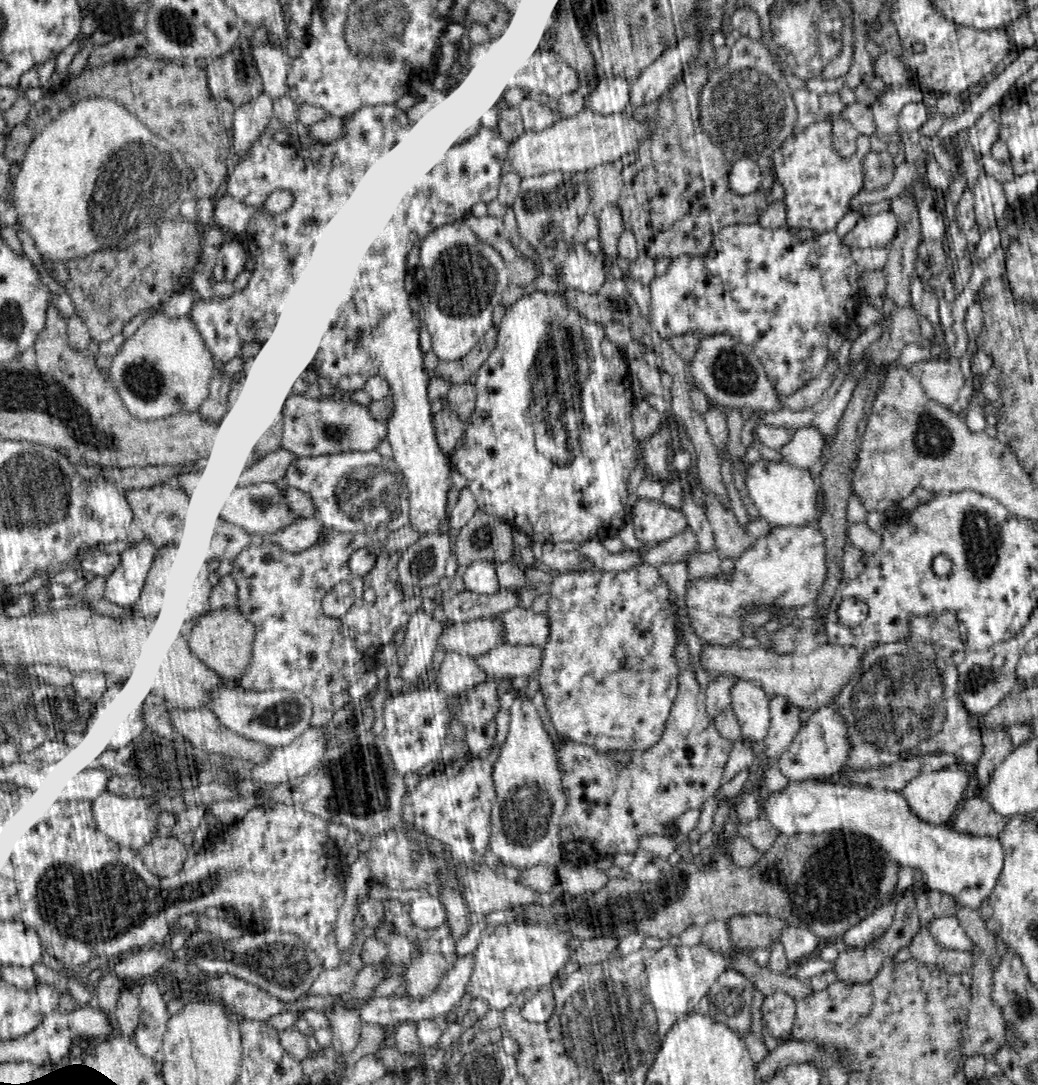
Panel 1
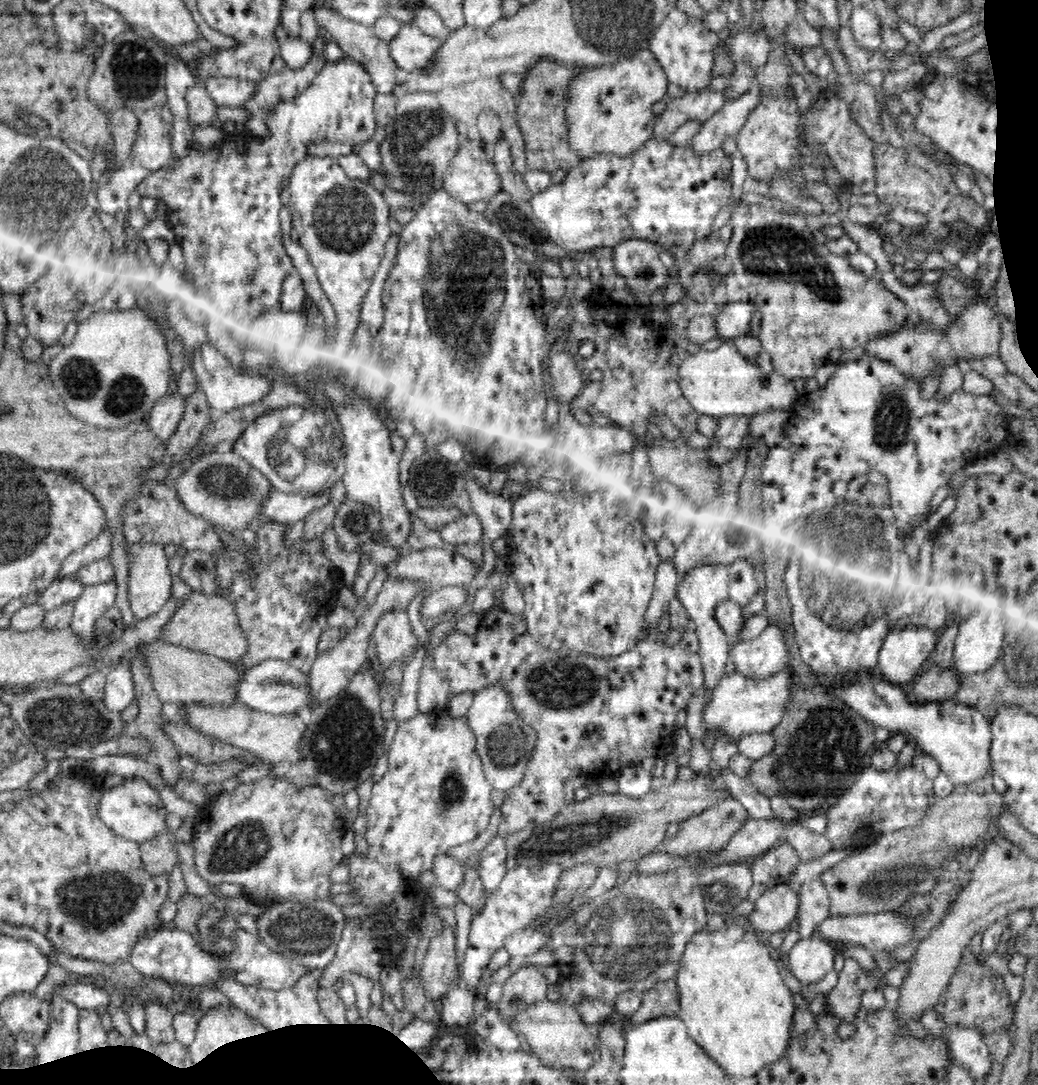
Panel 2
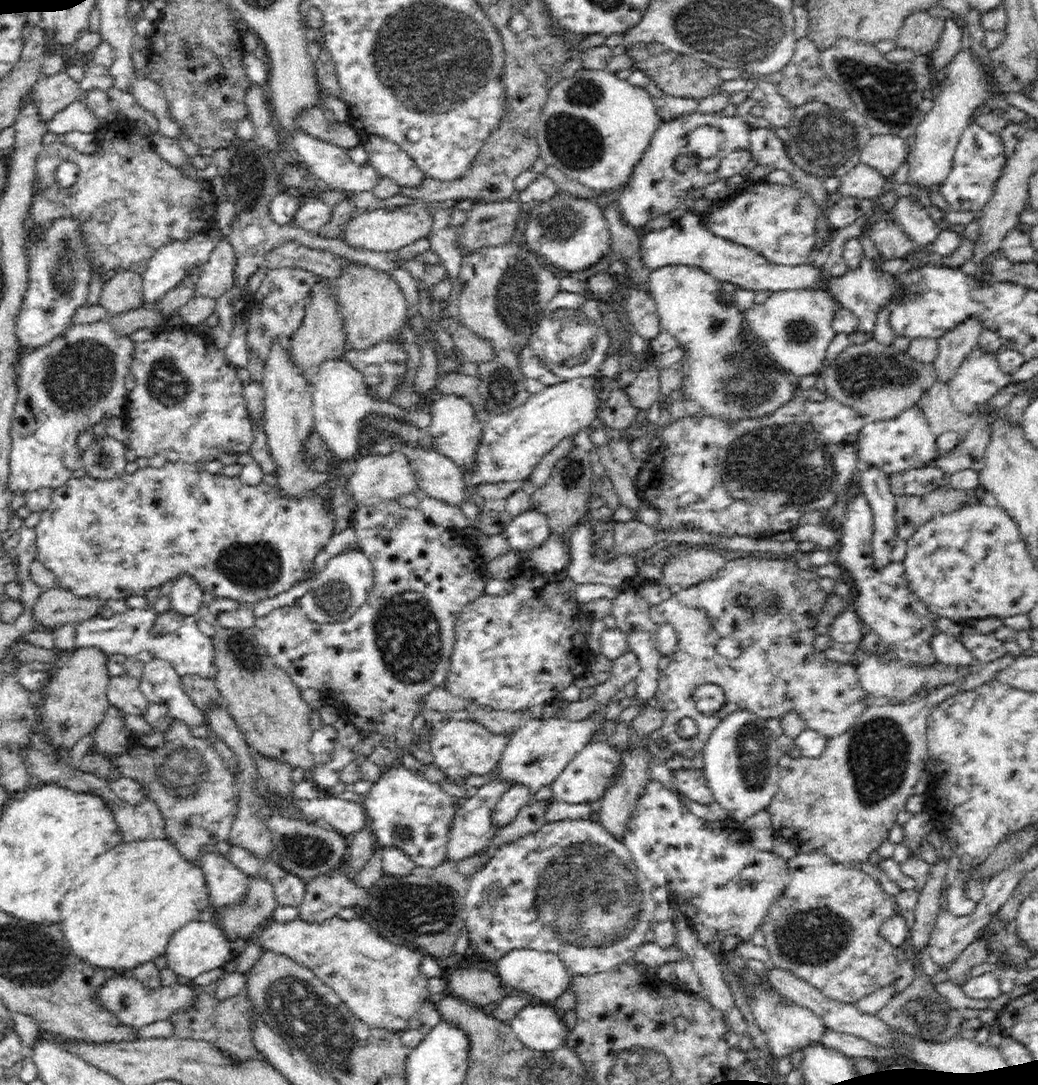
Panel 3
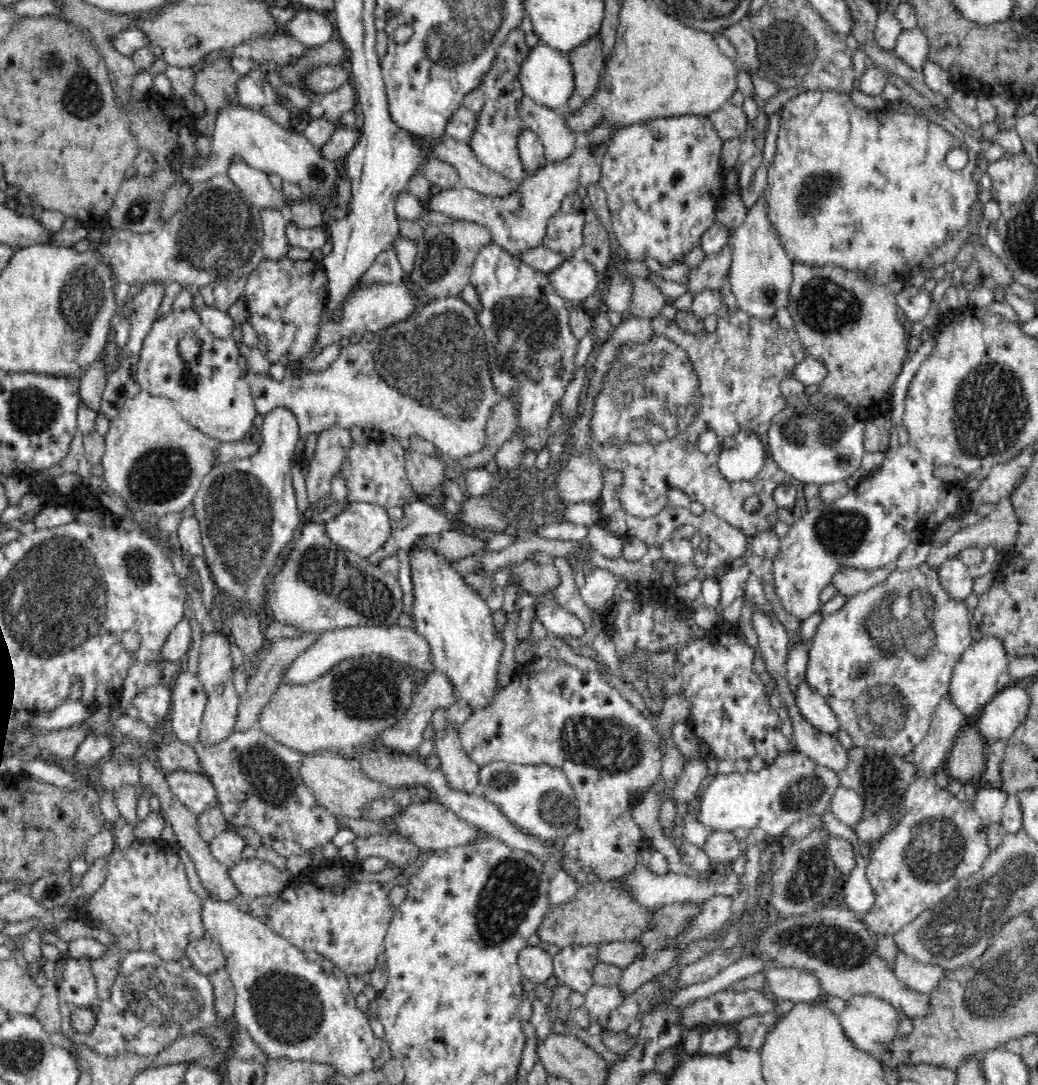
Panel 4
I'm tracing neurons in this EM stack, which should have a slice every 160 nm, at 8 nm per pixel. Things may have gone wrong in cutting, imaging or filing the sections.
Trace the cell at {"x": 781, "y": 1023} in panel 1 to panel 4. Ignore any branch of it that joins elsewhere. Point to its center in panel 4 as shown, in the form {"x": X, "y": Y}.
{"x": 789, "y": 984}

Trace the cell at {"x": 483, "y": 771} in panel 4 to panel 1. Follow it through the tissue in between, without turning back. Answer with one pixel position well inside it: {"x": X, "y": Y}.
{"x": 530, "y": 805}

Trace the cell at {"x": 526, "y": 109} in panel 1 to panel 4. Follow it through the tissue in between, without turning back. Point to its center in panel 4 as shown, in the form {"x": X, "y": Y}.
{"x": 495, "y": 142}

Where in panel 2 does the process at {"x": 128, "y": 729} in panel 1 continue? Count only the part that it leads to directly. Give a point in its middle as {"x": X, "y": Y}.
{"x": 118, "y": 692}

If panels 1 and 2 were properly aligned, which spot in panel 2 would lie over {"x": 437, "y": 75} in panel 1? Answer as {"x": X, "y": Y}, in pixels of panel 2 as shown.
{"x": 322, "y": 31}

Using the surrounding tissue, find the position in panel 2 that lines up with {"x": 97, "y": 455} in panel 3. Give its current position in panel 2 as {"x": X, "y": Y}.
{"x": 303, "y": 939}

